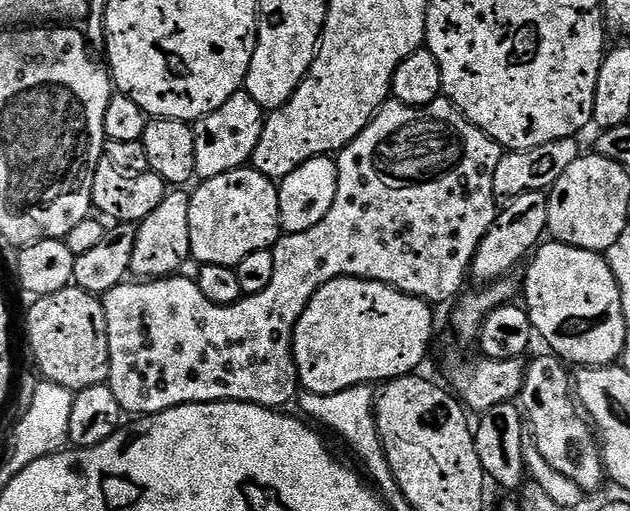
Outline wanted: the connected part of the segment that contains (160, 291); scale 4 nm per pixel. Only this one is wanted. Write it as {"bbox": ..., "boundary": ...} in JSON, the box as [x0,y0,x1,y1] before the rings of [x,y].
{"bbox":[102,101,502,417],"boundary":[[[389,101],[373,115],[372,120],[362,129],[362,133],[358,133],[358,137],[354,137],[354,141],[349,143],[343,151],[339,152],[336,159],[336,172],[338,173],[338,189],[334,197],[334,205],[330,205],[330,213],[326,213],[326,217],[322,217],[322,221],[318,225],[314,225],[314,229],[306,229],[302,233],[294,233],[293,235],[284,235],[276,240],[275,247],[271,248],[272,256],[274,257],[274,277],[270,277],[270,285],[266,285],[266,289],[262,289],[262,293],[257,295],[246,295],[240,298],[234,305],[229,307],[219,307],[209,301],[202,293],[200,286],[191,278],[180,279],[181,277],[165,277],[163,279],[154,279],[151,281],[125,281],[114,289],[110,289],[103,295],[102,302],[104,304],[104,324],[106,325],[106,341],[108,342],[108,388],[114,393],[114,398],[118,400],[121,412],[132,414],[132,417],[143,417],[146,415],[157,415],[166,409],[174,409],[178,405],[190,405],[191,403],[253,403],[259,407],[270,407],[273,409],[284,409],[288,402],[295,400],[298,395],[298,380],[296,378],[296,364],[292,361],[292,331],[296,328],[296,323],[300,320],[301,313],[306,309],[306,305],[314,297],[314,293],[318,289],[322,289],[322,285],[326,285],[335,279],[376,279],[379,283],[385,283],[390,287],[396,287],[406,295],[413,295],[415,299],[423,299],[429,305],[437,305],[436,303],[444,303],[451,295],[454,297],[461,294],[460,286],[464,283],[464,275],[469,274],[472,266],[472,258],[476,255],[478,245],[482,241],[482,237],[486,237],[488,230],[492,228],[492,222],[496,220],[498,214],[498,200],[494,193],[494,169],[498,169],[498,161],[502,154],[502,148],[496,144],[494,140],[484,131],[479,131],[478,128],[469,123],[453,103],[447,101],[437,101],[426,105],[425,107],[407,107],[405,103]]]}

